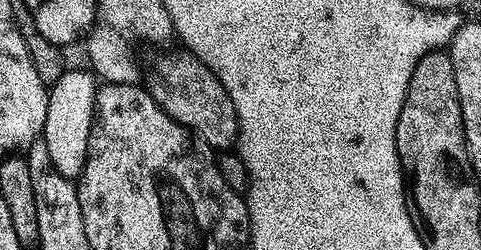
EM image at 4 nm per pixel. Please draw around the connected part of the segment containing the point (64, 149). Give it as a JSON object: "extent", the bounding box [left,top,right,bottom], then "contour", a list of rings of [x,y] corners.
{"extent":[41,68,99,179],"contour":[[[67,68],[48,89],[48,115],[44,119],[41,141],[48,147],[48,159],[60,175],[71,179],[81,177],[88,155],[88,139],[94,122],[94,99],[99,82],[93,72],[85,68]]]}

